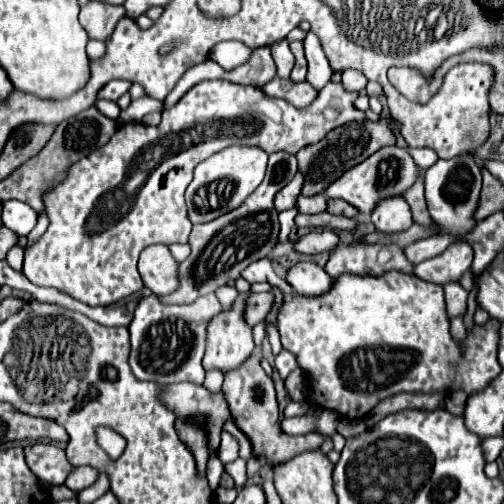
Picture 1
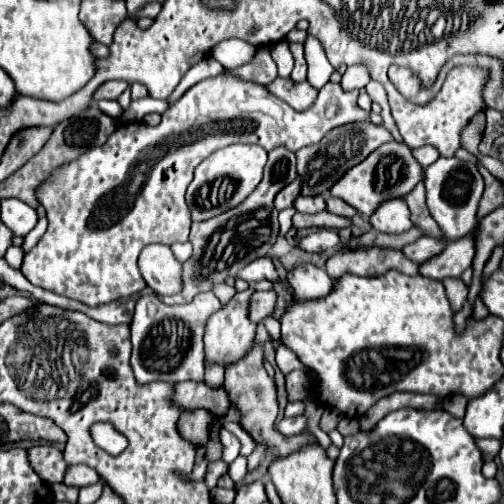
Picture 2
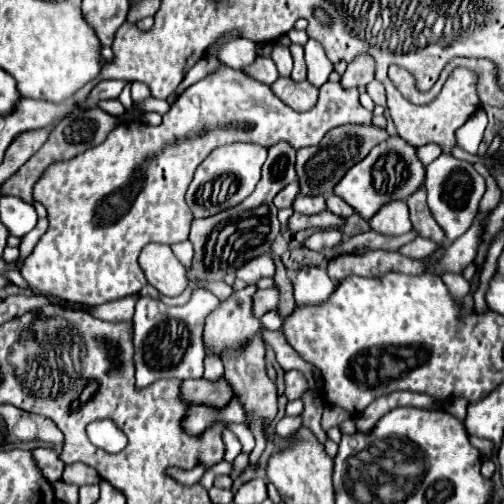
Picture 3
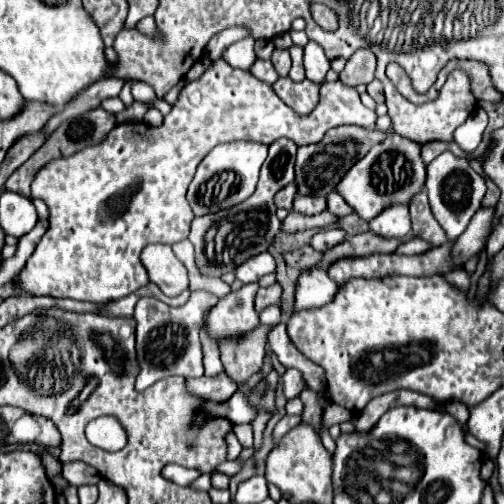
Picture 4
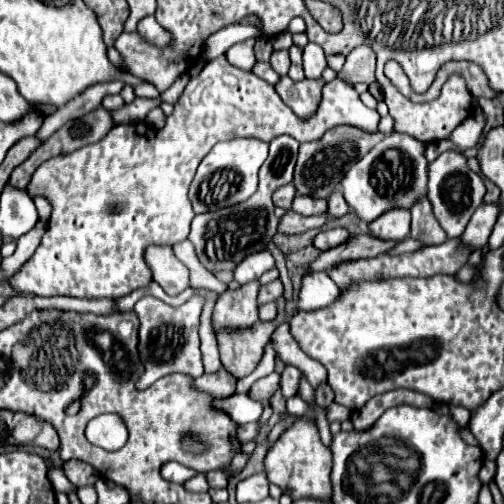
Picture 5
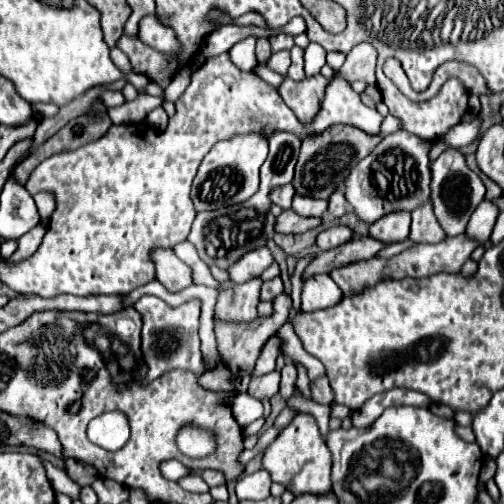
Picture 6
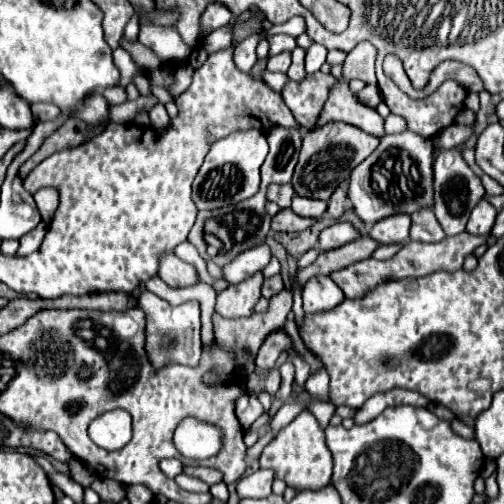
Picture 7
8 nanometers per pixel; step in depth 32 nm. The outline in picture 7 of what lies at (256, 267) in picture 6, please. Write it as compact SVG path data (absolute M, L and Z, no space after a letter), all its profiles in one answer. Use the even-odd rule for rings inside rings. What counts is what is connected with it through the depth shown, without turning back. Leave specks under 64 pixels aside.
M262 244L260 248L252 248L248 252L244 252L244 256L236 256L236 260L232 260L232 264L228 264L228 268L222 268L224 280L228 280L230 284L240 284L242 280L250 278L252 274L262 272L268 266L270 258L272 258L272 254L266 244Z

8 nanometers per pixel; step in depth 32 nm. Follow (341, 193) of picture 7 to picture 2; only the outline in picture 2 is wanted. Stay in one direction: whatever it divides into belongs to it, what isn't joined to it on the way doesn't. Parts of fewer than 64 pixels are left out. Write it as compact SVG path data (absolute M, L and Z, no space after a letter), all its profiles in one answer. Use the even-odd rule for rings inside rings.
M328 196L328 200L326 200L326 204L328 204L328 212L332 212L332 214L338 214L338 216L346 216L346 218L352 218L352 216L356 216L358 212L356 212L356 208L352 208L350 204L346 204L344 200L340 200L340 198L332 198L332 196Z

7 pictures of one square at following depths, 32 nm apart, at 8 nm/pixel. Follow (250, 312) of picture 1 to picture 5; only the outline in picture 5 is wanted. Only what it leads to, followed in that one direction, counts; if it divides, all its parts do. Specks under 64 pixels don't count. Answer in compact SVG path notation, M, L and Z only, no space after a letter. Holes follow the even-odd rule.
M274 280L272 284L260 288L260 292L258 292L258 306L268 304L268 302L276 302L280 296L282 296L282 282Z

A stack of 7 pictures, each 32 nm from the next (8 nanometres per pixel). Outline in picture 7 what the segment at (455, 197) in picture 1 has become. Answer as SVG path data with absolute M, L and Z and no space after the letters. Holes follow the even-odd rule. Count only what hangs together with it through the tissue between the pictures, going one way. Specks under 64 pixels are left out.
M458 148L444 150L440 156L434 160L434 214L444 228L446 236L456 236L466 229L466 220L472 212L472 208L482 200L484 196L484 186L480 178L468 168L464 162L462 154Z

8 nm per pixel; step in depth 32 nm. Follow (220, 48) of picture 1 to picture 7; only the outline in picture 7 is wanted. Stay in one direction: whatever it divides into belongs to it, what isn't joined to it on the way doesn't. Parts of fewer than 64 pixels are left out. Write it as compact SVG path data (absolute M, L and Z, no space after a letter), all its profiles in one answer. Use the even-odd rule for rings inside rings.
M255 34L244 38L240 44L236 44L234 48L234 62L241 71L248 71L248 63L256 63L256 48L259 41L265 38L262 34Z

